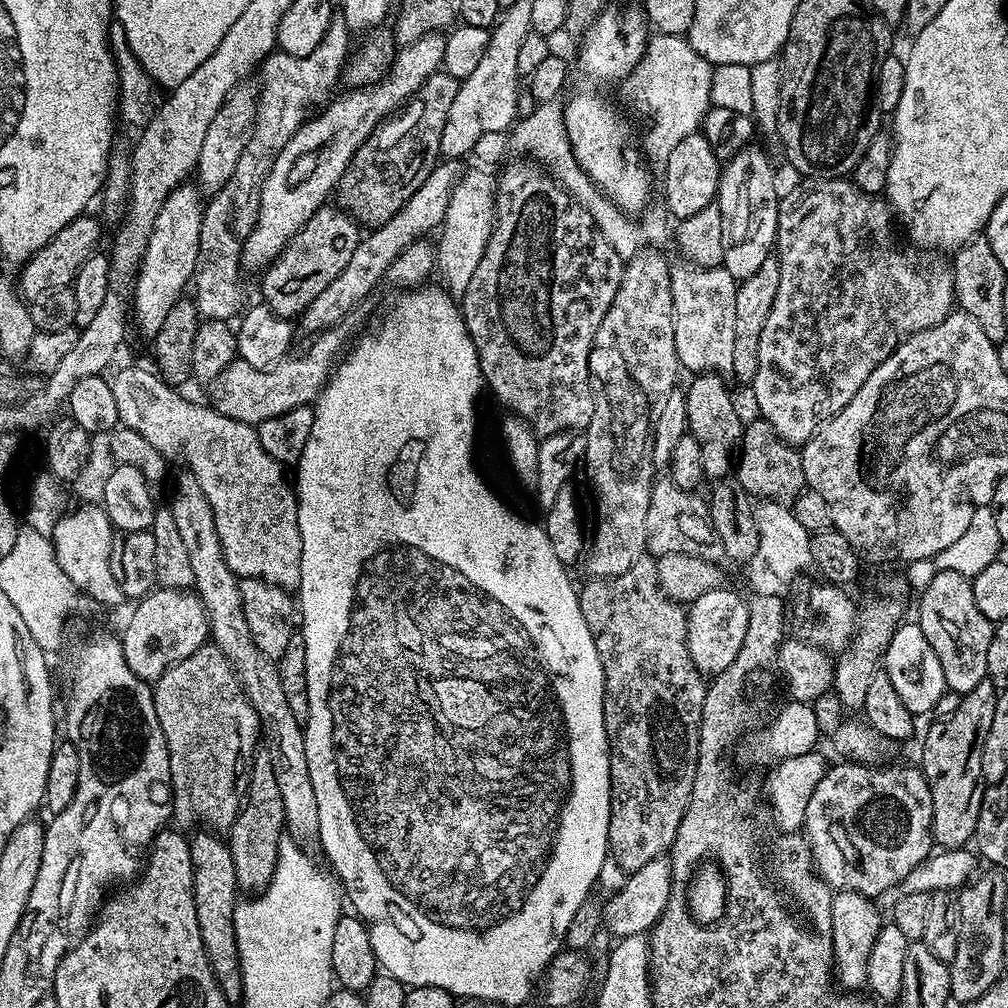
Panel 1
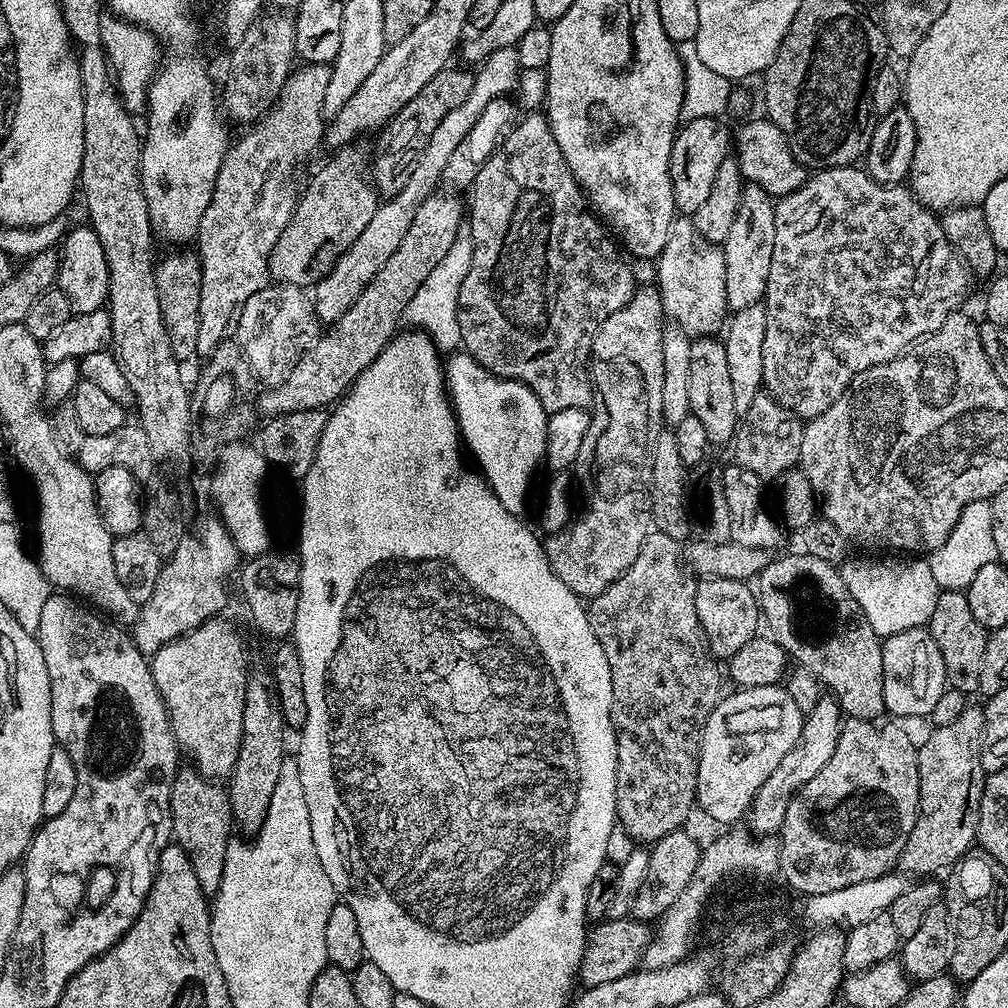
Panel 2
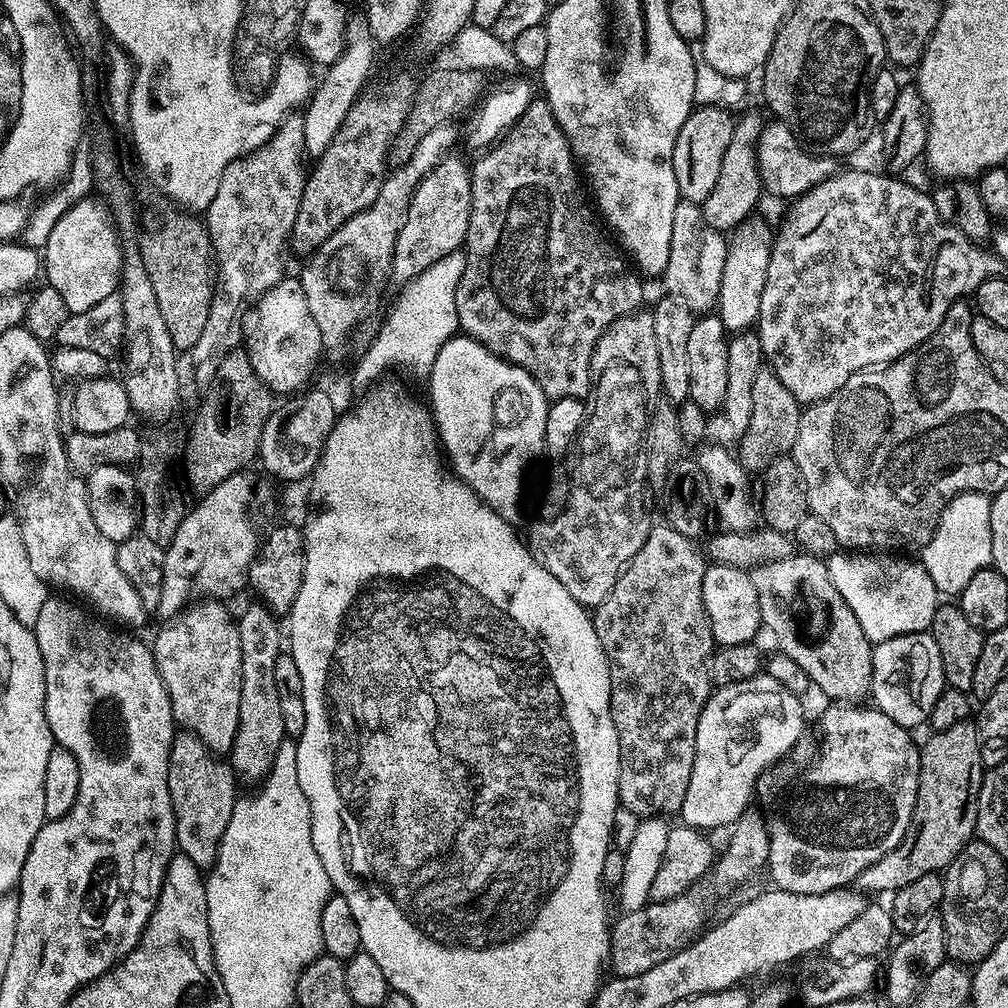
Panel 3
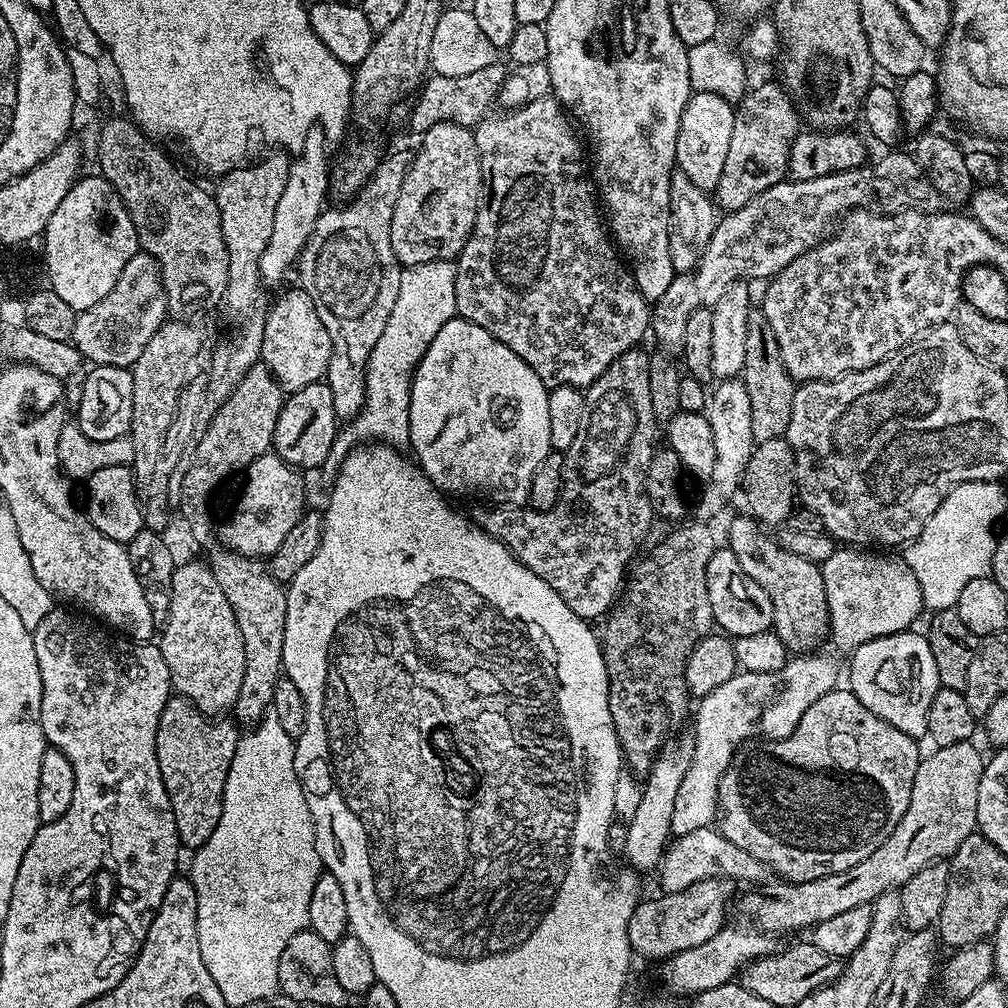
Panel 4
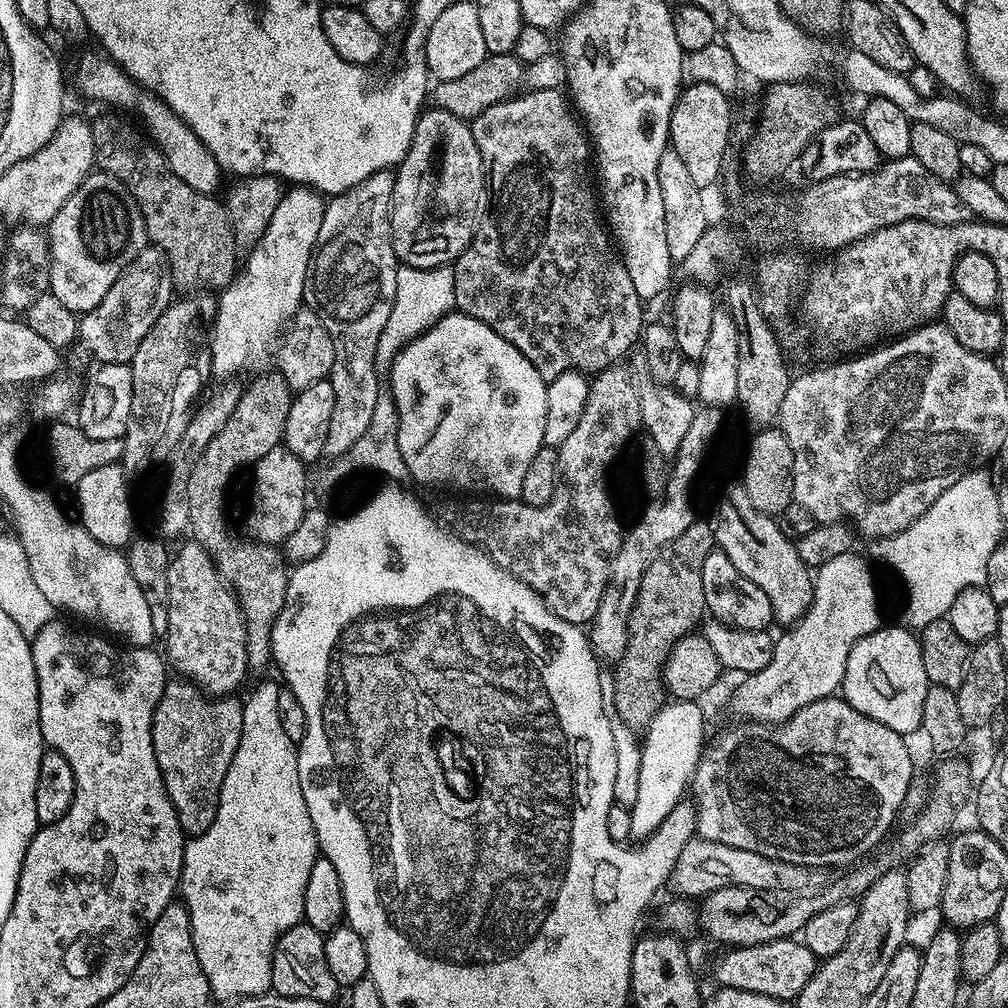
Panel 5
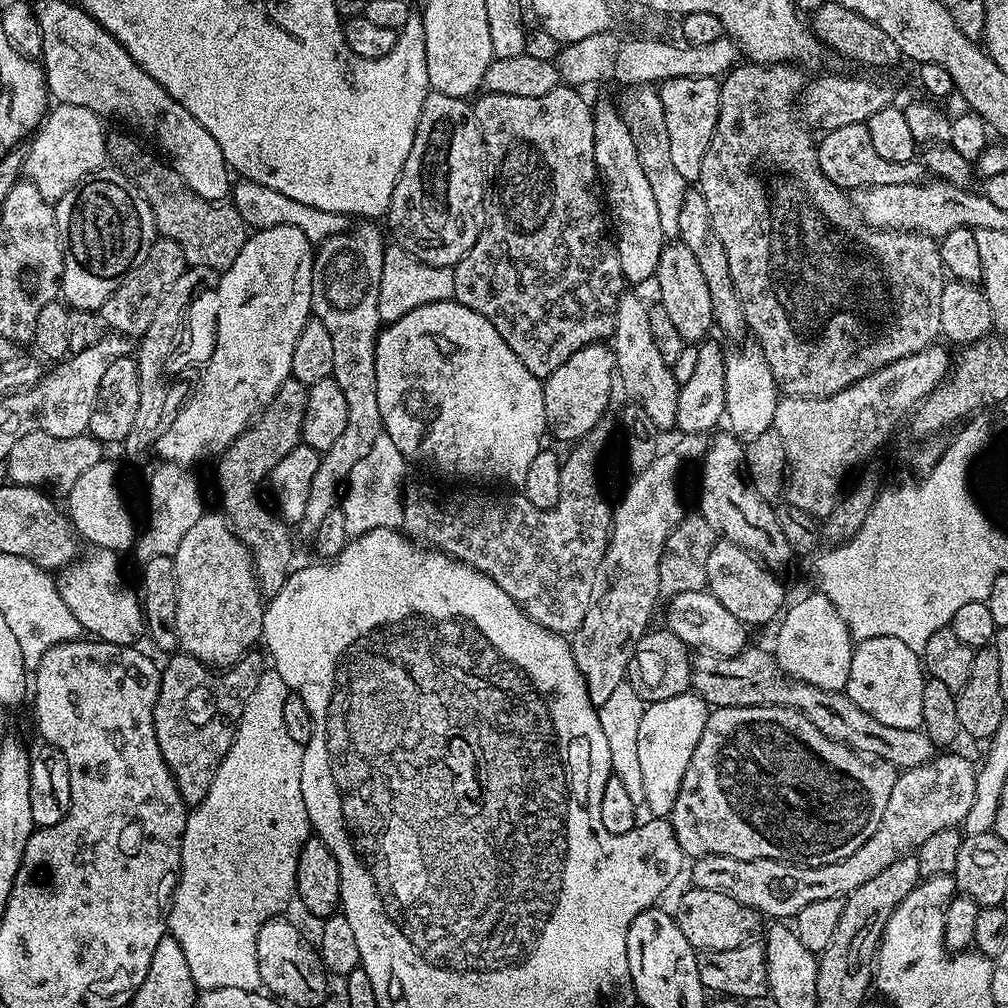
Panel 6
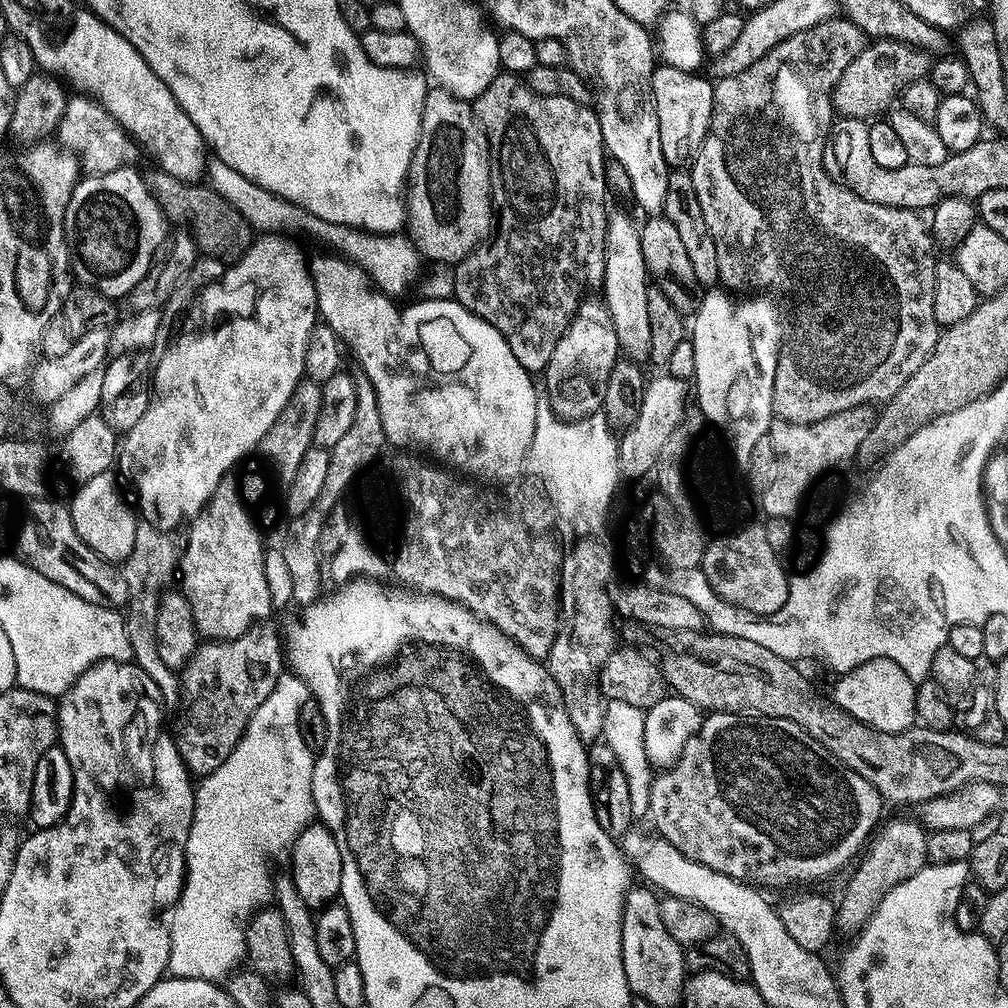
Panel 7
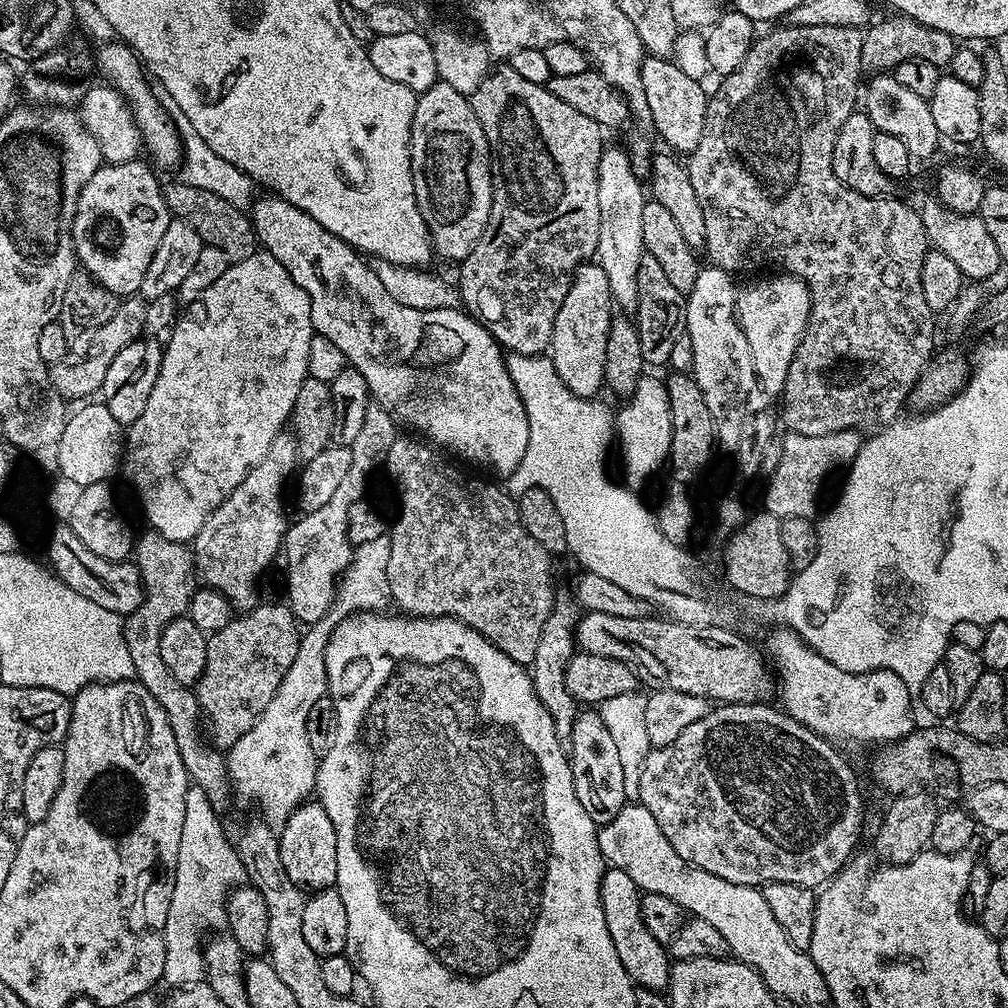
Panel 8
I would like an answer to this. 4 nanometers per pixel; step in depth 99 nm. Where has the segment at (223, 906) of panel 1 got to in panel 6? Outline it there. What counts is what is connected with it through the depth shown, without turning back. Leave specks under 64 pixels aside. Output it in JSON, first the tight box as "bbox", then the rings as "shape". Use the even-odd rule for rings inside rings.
{"bbox":[154,650,266,806],"shape":[[[252,650],[235,664],[223,670],[213,670],[198,658],[177,651],[167,657],[168,665],[163,665],[160,689],[154,706],[154,734],[158,738],[162,758],[178,786],[178,794],[182,794],[185,804],[189,806],[200,804],[202,798],[210,794],[210,784],[218,772],[219,764],[226,758],[235,740],[236,727],[239,726],[239,720],[242,718],[246,700],[253,693],[259,676],[266,669],[265,657],[261,656],[256,650]]]}

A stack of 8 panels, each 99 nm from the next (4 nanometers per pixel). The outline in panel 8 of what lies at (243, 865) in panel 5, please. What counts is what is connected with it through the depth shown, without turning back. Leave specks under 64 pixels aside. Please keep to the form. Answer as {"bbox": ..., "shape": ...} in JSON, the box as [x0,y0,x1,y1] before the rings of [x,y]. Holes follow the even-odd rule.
{"bbox":[162,621,328,990],"shape":[[[323,621],[310,624],[300,637],[299,657],[291,664],[290,670],[283,676],[282,685],[270,700],[266,709],[259,715],[258,721],[250,731],[242,736],[228,750],[226,763],[228,774],[234,792],[244,800],[253,800],[260,807],[259,815],[273,826],[283,826],[288,816],[296,807],[305,803],[315,793],[316,774],[319,759],[310,745],[306,726],[309,712],[316,702],[325,699],[328,690],[328,675],[326,674],[325,647],[328,645],[328,628]],[[195,786],[189,787],[186,794],[186,819],[182,821],[182,843],[178,846],[176,879],[172,881],[170,910],[166,914],[164,927],[166,962],[162,980],[172,990],[189,988],[204,980],[204,935],[211,928],[225,927],[228,897],[246,880],[236,845],[229,833],[228,836],[224,833],[216,812],[217,809],[208,801],[204,791]]]}

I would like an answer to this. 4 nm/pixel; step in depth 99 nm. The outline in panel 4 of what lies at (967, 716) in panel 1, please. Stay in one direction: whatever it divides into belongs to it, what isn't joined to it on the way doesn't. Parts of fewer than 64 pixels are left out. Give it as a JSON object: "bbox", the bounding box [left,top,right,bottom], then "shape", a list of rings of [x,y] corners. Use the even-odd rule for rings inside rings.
{"bbox":[740,739,986,934],"shape":[[[969,739],[950,746],[933,747],[932,753],[921,759],[914,774],[906,814],[902,814],[890,838],[886,838],[870,858],[862,858],[862,862],[850,866],[850,870],[814,878],[810,882],[765,883],[761,892],[748,892],[740,900],[741,910],[752,919],[749,921],[761,932],[769,934],[794,932],[798,928],[808,930],[853,906],[872,904],[883,892],[899,890],[922,870],[922,866],[930,866],[935,860],[947,861],[958,846],[977,831],[978,782],[982,782],[986,760],[980,757],[973,744]]]}

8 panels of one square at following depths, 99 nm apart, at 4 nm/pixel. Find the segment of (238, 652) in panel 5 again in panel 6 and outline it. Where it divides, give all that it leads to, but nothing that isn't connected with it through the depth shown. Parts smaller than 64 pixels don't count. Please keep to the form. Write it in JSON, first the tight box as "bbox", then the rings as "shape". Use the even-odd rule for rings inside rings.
{"bbox":[175,510,265,666],"shape":[[[212,510],[205,511],[203,516],[190,526],[182,546],[175,554],[176,589],[178,590],[178,642],[179,651],[198,658],[209,666],[231,666],[247,656],[252,644],[264,634],[265,597],[256,582],[256,572],[252,568],[252,555],[248,548],[232,532],[223,515],[215,516]]]}

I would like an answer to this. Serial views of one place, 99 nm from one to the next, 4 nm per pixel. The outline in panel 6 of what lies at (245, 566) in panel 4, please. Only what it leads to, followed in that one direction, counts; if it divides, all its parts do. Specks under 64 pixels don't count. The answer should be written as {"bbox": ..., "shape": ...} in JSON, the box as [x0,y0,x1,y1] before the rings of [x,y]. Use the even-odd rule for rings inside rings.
{"bbox":[216,379,308,598],"shape":[[[289,379],[282,382],[278,394],[264,407],[263,412],[249,424],[235,442],[224,452],[219,453],[220,465],[216,468],[216,484],[220,487],[220,504],[233,534],[247,546],[252,555],[252,568],[256,572],[256,582],[261,593],[271,598],[282,590],[293,571],[292,532],[287,523],[275,511],[267,512],[256,491],[267,481],[268,476],[302,443],[302,418],[306,418],[306,398],[308,385]]]}

